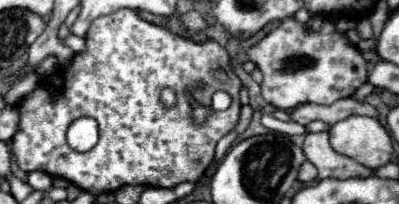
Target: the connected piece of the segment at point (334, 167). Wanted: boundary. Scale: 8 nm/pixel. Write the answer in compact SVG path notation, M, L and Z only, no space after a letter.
M305 132L303 142L305 158L315 164L318 178L355 178L355 176L371 176L371 170L357 164L353 158L337 154L329 144L329 134L313 134Z

